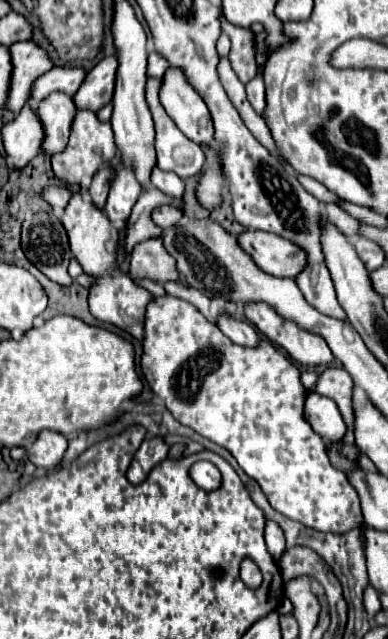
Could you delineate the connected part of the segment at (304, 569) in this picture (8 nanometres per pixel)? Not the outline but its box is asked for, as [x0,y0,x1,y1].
[279,547,341,587]

